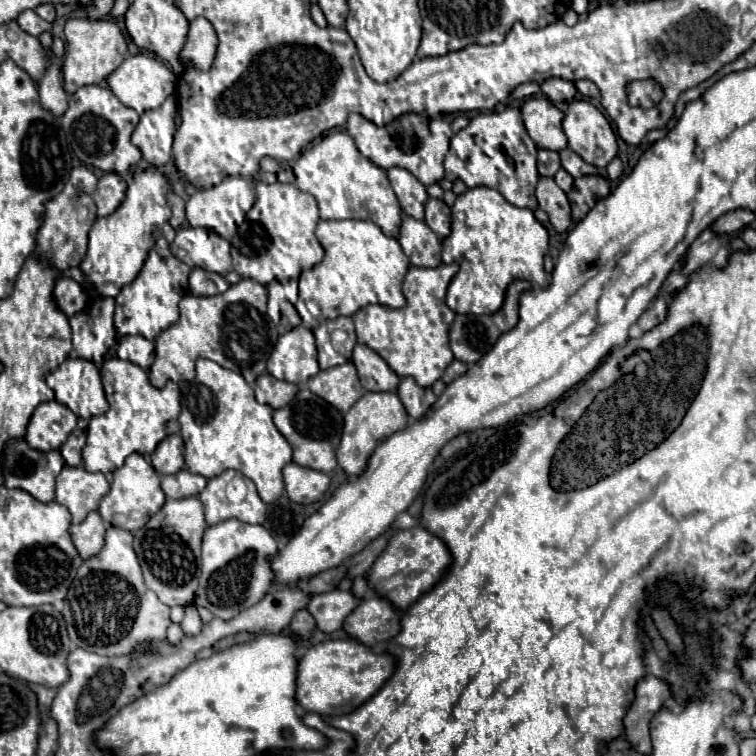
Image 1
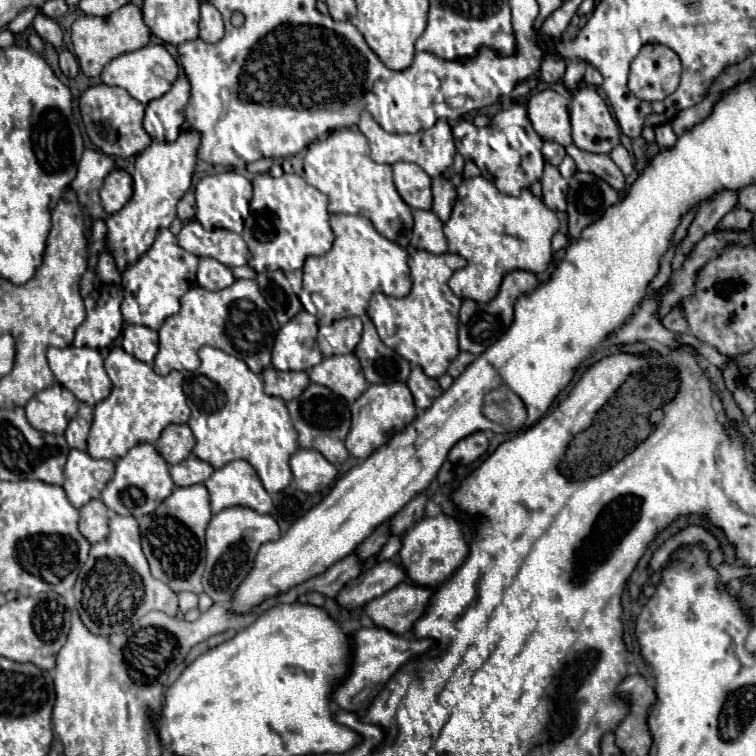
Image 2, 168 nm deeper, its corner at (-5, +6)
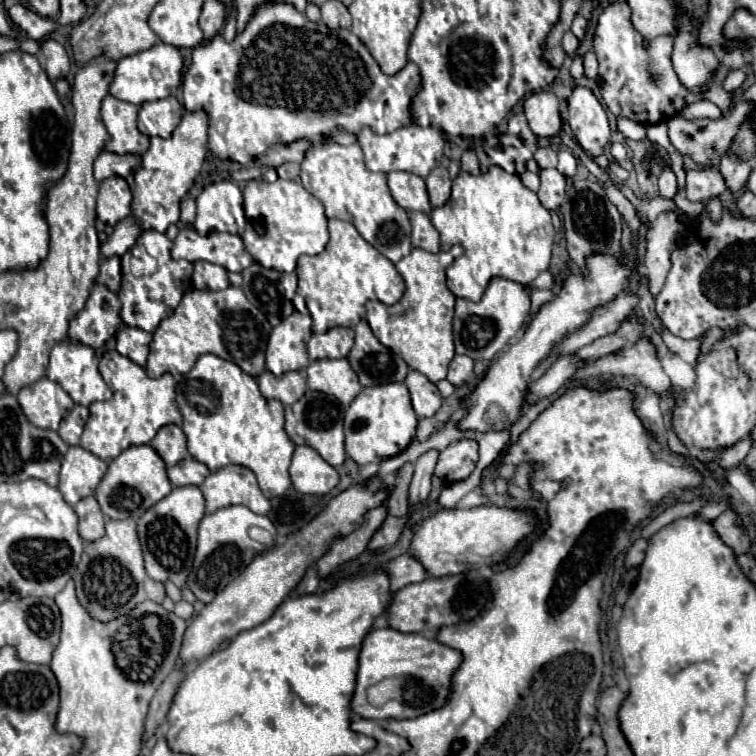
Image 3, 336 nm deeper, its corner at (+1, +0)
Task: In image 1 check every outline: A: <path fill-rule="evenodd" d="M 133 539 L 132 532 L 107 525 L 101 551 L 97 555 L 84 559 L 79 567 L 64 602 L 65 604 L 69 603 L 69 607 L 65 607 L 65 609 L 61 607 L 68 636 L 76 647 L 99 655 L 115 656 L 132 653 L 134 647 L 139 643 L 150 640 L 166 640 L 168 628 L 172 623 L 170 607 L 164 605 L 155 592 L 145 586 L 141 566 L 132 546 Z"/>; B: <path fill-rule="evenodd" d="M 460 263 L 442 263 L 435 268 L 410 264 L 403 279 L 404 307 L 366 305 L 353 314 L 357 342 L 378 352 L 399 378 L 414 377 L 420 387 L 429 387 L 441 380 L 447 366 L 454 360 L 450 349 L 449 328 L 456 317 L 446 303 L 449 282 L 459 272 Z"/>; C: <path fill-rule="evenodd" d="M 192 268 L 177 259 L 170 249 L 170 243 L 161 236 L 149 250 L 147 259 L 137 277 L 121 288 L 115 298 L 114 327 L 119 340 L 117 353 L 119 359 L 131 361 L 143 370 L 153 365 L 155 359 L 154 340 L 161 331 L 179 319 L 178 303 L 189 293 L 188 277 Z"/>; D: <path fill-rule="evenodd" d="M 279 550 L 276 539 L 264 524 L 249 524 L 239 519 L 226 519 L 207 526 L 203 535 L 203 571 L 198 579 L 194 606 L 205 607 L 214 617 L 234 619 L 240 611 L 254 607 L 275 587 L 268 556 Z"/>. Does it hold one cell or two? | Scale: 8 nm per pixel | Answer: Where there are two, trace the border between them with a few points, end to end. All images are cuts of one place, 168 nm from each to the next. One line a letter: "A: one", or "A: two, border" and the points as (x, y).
A: one
B: one
C: two, border (119, 337), (126, 334), (140, 334), (153, 341)
D: one

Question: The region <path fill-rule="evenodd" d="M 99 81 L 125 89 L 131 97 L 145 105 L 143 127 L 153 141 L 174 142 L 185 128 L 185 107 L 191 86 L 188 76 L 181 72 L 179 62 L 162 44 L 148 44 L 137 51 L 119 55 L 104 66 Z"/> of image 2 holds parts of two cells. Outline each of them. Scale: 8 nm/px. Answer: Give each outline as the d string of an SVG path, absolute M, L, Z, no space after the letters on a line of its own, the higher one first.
M146 45L137 51L119 55L104 66L99 75L99 81L106 85L120 87L128 91L131 97L148 105L150 101L163 97L172 88L172 83L181 72L180 64L168 53L166 48L159 45Z
M180 72L168 93L145 105L143 127L153 141L174 142L179 137L181 130L185 128L185 107L190 97L190 91L191 86L189 85L188 76Z

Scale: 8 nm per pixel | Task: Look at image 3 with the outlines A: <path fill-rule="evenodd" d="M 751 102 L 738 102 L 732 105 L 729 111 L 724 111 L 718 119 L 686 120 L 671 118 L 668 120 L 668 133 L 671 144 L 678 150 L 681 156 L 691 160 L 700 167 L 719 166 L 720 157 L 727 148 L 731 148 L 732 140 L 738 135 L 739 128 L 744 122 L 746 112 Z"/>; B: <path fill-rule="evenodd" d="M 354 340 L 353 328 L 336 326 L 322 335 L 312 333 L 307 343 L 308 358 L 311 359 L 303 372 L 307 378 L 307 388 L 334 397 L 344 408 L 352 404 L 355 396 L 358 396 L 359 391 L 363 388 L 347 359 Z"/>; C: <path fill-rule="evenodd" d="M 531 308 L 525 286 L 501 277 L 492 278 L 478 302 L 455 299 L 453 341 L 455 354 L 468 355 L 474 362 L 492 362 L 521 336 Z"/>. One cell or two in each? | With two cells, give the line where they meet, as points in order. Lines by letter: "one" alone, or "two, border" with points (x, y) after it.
A: one
B: two, border (346, 358), (318, 358), (311, 361)
C: one

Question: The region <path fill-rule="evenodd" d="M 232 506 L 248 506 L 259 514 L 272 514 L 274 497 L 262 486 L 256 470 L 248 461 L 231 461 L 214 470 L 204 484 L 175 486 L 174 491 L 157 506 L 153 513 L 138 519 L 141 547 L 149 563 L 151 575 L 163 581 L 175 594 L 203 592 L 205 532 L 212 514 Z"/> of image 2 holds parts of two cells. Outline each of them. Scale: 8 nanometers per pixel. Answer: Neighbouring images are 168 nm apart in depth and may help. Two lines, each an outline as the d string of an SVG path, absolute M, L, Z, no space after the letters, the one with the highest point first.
M231 461L214 470L203 485L208 489L213 514L232 506L248 506L259 514L272 514L274 511L273 495L266 492L248 461Z
M203 484L175 486L174 491L153 513L138 519L141 547L149 563L151 575L163 581L175 594L203 592L205 532L212 518L208 489Z

